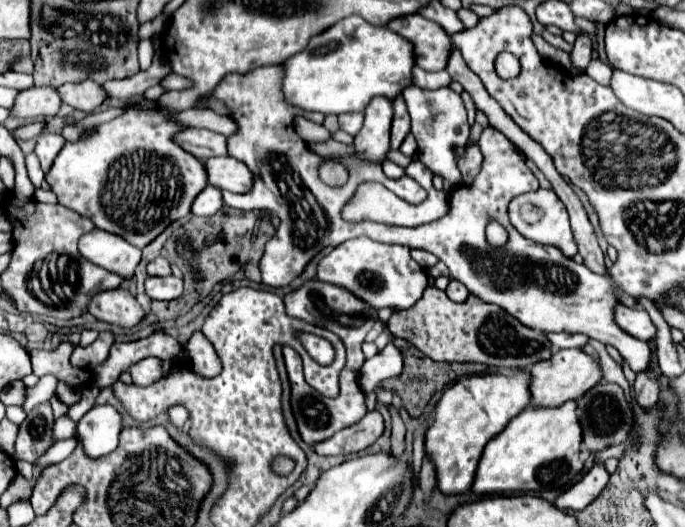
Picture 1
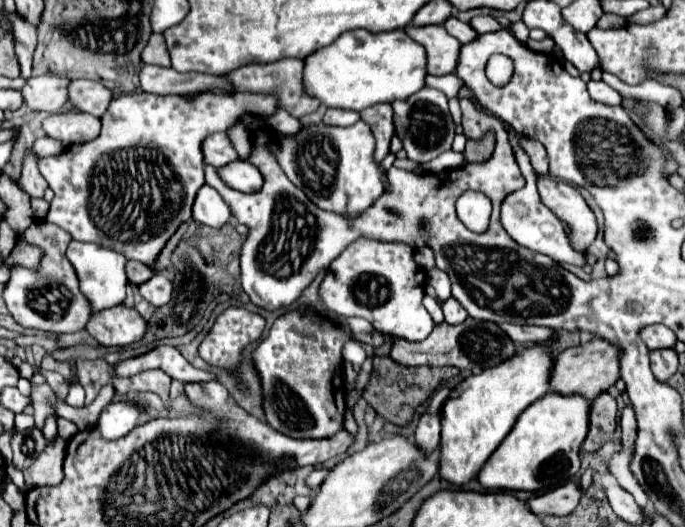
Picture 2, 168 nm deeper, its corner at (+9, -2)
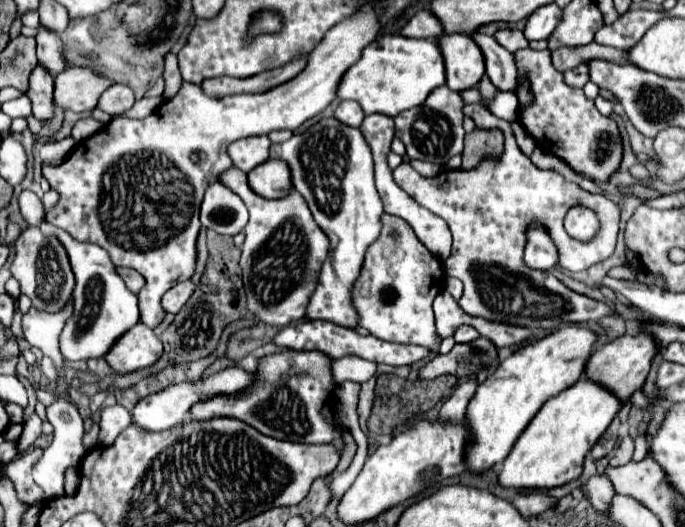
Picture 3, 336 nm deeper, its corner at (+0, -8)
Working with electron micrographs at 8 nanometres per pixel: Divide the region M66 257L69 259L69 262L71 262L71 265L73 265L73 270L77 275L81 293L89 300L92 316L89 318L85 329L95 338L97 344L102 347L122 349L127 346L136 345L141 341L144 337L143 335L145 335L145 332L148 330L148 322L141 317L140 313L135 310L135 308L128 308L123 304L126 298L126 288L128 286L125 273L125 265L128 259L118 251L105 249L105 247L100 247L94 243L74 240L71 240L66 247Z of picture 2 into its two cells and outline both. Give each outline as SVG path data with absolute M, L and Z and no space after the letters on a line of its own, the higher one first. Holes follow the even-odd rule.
M71 240L66 247L66 257L73 265L81 293L89 300L91 314L123 304L128 286L125 273L128 259L125 256L118 251L105 249L94 243Z
M117 305L92 314L85 327L99 346L122 349L136 345L148 330L148 322L135 308Z

